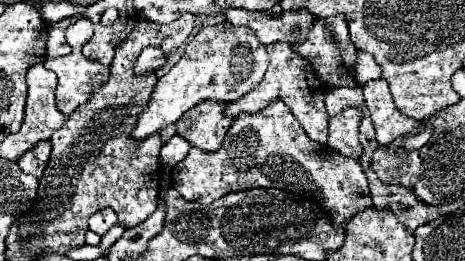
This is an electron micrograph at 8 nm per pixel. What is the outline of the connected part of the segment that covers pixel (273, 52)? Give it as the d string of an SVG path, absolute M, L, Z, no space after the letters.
M287 42L269 44L267 54L271 58L271 64L265 74L265 80L255 90L245 94L243 98L239 98L235 102L227 102L225 114L235 120L239 114L261 112L263 106L269 106L269 102L281 98L291 108L295 118L301 122L307 136L319 144L325 144L329 138L329 134L327 134L329 132L329 114L325 112L325 90L327 90L325 82L321 82L317 78L313 64L307 58L301 58L297 52L293 52L293 48Z

